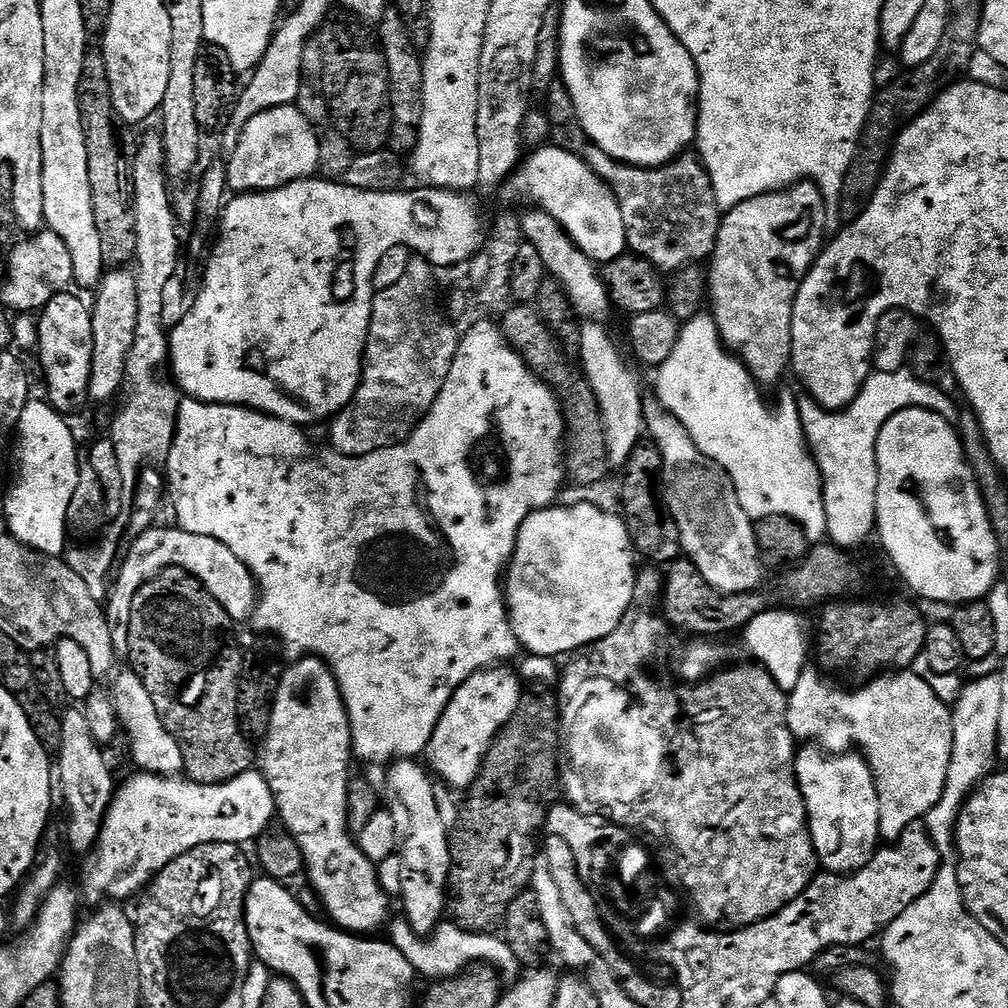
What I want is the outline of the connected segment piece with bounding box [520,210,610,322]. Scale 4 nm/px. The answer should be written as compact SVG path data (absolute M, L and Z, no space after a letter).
M532 210L522 216L520 228L523 232L523 239L534 246L542 256L544 271L551 279L557 280L566 290L570 298L572 308L577 316L588 322L600 322L605 318L610 301L608 288L604 284L601 269L596 261L591 260L578 245L568 237L566 230L549 212L543 210Z

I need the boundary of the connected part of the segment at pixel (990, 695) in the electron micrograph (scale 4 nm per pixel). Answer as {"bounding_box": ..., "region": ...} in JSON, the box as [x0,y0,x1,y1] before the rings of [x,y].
{"bounding_box":[925,673,1003,877],"region":[[[992,673],[986,677],[967,681],[957,695],[952,711],[954,726],[954,746],[951,747],[950,770],[942,795],[937,797],[932,807],[925,813],[925,829],[940,852],[941,865],[952,868],[952,876],[957,877],[958,859],[956,855],[955,831],[960,812],[965,801],[997,767],[999,748],[997,746],[998,722],[1001,721],[1003,687],[1001,675]]]}

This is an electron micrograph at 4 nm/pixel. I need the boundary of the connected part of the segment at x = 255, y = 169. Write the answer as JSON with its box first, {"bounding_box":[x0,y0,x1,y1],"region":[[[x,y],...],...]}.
{"bounding_box":[226,103,320,193],"region":[[[295,103],[268,109],[246,122],[237,146],[226,160],[228,188],[233,193],[269,192],[320,172],[320,137]]]}

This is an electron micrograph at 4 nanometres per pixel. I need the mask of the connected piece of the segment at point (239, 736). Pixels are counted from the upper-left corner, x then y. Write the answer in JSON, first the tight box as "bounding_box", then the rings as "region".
{"bounding_box":[126,567,253,784],"region":[[[176,567],[166,569],[142,586],[138,590],[138,594],[134,595],[132,608],[128,640],[129,650],[126,655],[126,660],[132,663],[129,664],[131,671],[136,672],[138,678],[145,684],[146,691],[150,694],[151,701],[154,702],[154,707],[161,716],[164,728],[177,740],[177,744],[182,750],[182,762],[184,763],[184,772],[186,773],[187,779],[197,780],[199,784],[221,784],[227,780],[238,778],[238,774],[253,771],[253,741],[244,735],[244,730],[240,727],[240,719],[238,718],[237,712],[237,698],[240,693],[238,685],[240,683],[240,670],[242,667],[242,648],[241,645],[236,645],[235,628],[237,627],[230,614],[219,605],[218,601],[213,598],[206,586],[198,581],[197,578],[189,574],[188,571]]]}

